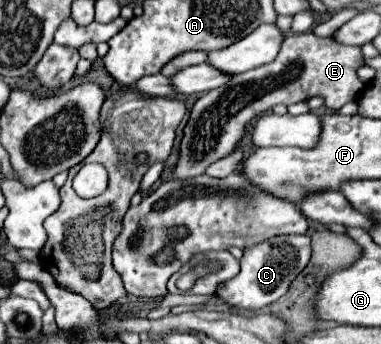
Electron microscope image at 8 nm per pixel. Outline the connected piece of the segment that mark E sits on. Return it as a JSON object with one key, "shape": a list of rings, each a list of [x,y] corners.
{"shape":[[[312,32],[288,34],[274,62],[236,74],[230,82],[226,82],[226,86],[206,92],[194,104],[180,144],[176,178],[200,176],[212,162],[230,154],[244,136],[248,124],[252,124],[260,114],[272,110],[276,104],[288,106],[312,96],[322,96],[324,106],[338,112],[346,102],[356,100],[364,88],[356,76],[360,66],[362,54],[358,46],[342,46],[332,38],[318,38]]]}

